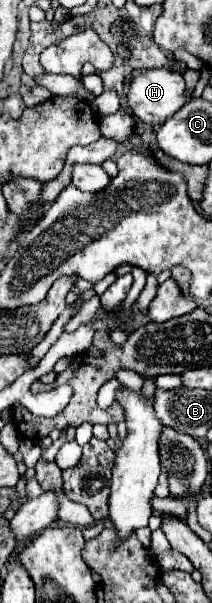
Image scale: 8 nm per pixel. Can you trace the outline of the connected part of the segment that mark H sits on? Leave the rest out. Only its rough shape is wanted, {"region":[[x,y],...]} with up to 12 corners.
{"region":[[142,71],[128,107],[158,127],[184,103],[184,77]]}

